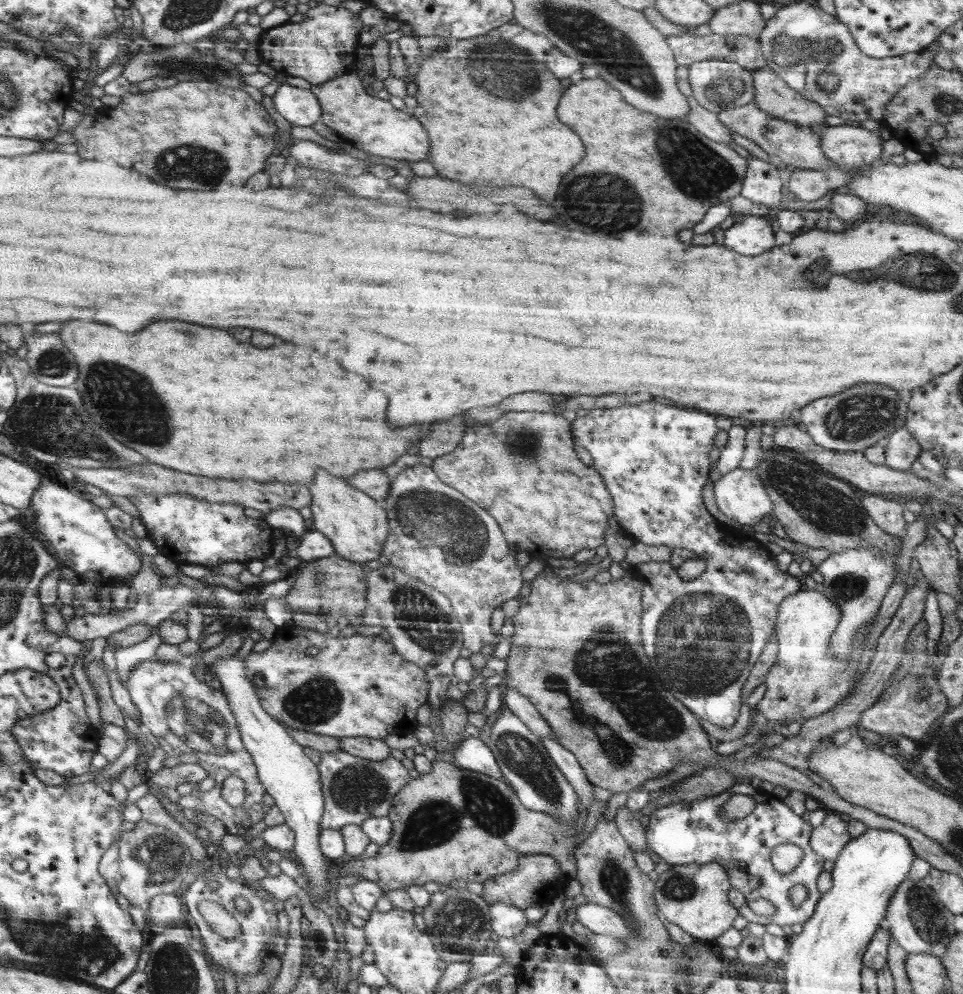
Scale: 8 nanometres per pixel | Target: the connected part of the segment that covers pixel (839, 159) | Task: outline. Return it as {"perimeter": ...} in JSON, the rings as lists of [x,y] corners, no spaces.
{"perimeter":[[[851,125],[826,126],[821,133],[823,137],[822,147],[828,159],[838,163],[843,170],[867,167],[881,158],[884,139],[880,134],[867,128]]]}

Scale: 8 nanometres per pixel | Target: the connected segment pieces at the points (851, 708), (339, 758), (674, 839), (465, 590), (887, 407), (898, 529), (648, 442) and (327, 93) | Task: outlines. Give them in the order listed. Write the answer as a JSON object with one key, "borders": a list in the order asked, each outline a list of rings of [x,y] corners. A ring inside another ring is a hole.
{"borders":[[[[923,577],[922,579],[916,579],[910,590],[903,596],[898,610],[894,613],[889,625],[877,640],[877,649],[873,654],[866,673],[863,674],[862,679],[857,683],[858,686],[855,686],[855,690],[851,692],[850,696],[847,696],[838,707],[832,708],[830,712],[824,712],[822,716],[803,721],[801,732],[797,736],[790,736],[786,738],[783,744],[772,749],[766,748],[768,750],[766,753],[761,753],[760,751],[754,757],[748,758],[748,760],[784,761],[784,763],[792,765],[801,773],[810,773],[807,759],[810,757],[812,750],[819,745],[821,739],[833,736],[838,731],[845,731],[852,726],[856,726],[860,722],[861,714],[878,702],[878,698],[880,698],[883,692],[883,683],[891,677],[895,666],[901,662],[905,641],[912,632],[914,625],[918,624],[923,618],[925,601],[929,590],[931,588],[928,586],[928,580]]],[[[343,751],[324,752],[318,765],[322,774],[326,807],[322,828],[340,830],[348,825],[362,825],[368,819],[388,816],[394,806],[395,796],[409,783],[408,771],[392,757],[373,761],[351,756]]],[[[738,782],[732,787],[726,789],[717,795],[708,796],[708,798],[702,798],[702,800],[692,800],[692,802],[673,802],[669,806],[658,808],[652,815],[649,816],[648,827],[645,831],[645,837],[649,847],[661,856],[662,860],[669,864],[710,864],[716,863],[722,864],[727,869],[731,878],[732,888],[742,892],[745,896],[746,903],[752,902],[752,900],[758,900],[758,898],[766,898],[770,900],[776,907],[776,913],[772,915],[758,915],[750,909],[746,904],[739,908],[740,916],[744,916],[748,922],[757,922],[758,924],[778,924],[783,927],[784,925],[792,926],[793,924],[804,924],[814,914],[814,909],[820,900],[821,893],[816,888],[816,880],[823,871],[822,865],[824,859],[819,854],[816,854],[809,844],[810,833],[812,833],[813,827],[805,822],[800,815],[793,814],[790,808],[787,808],[783,801],[777,798],[773,793],[762,791],[754,788],[750,782]],[[735,794],[745,794],[754,799],[755,808],[749,816],[745,818],[734,820],[726,818],[726,815],[722,813],[723,805],[726,800]],[[784,843],[794,844],[803,852],[803,859],[800,860],[800,864],[792,870],[792,872],[781,873],[774,870],[772,863],[770,862],[770,853],[772,849],[776,848],[776,845],[782,845]],[[740,861],[744,861],[746,868],[742,870],[740,868]],[[750,878],[760,878],[760,888],[750,888],[748,882]],[[796,884],[802,884],[808,889],[808,898],[800,904],[800,906],[794,906],[790,902],[790,889],[796,886]]],[[[422,464],[402,470],[390,484],[388,496],[380,503],[390,518],[390,534],[383,548],[383,555],[388,558],[390,565],[403,569],[408,575],[443,592],[452,601],[459,614],[459,622],[463,625],[468,650],[472,653],[482,652],[486,644],[495,648],[500,636],[494,636],[490,630],[492,612],[502,602],[514,598],[522,586],[520,568],[514,560],[514,549],[508,545],[495,517],[470,497],[440,481],[432,467]]],[[[856,384],[856,388],[848,388],[848,392],[840,392],[840,396],[826,396],[802,408],[799,426],[806,428],[815,443],[824,448],[863,451],[905,426],[906,402],[900,395],[884,384]]],[[[878,494],[864,496],[861,501],[870,518],[878,527],[886,533],[902,536],[908,525],[903,517],[904,504],[895,500],[888,500],[885,496]]],[[[654,400],[650,402],[642,402],[636,405],[622,406],[620,408],[599,408],[589,411],[585,416],[576,417],[572,423],[572,432],[575,433],[576,440],[584,447],[592,457],[592,466],[603,477],[604,485],[610,495],[615,497],[615,515],[616,527],[623,533],[627,541],[638,542],[646,545],[664,545],[671,549],[688,549],[694,551],[696,555],[702,556],[705,560],[705,569],[698,578],[694,580],[682,580],[676,569],[670,565],[669,560],[664,562],[644,562],[638,565],[638,570],[634,572],[634,576],[639,581],[643,581],[643,614],[642,614],[642,636],[643,646],[647,655],[651,659],[652,672],[656,672],[656,676],[660,676],[660,682],[664,689],[669,692],[679,703],[687,706],[691,712],[694,712],[700,719],[708,721],[720,728],[730,728],[736,718],[738,718],[738,710],[740,710],[740,692],[744,692],[744,687],[751,677],[755,664],[759,662],[759,656],[766,650],[767,643],[770,642],[771,636],[775,632],[775,624],[779,618],[779,608],[790,595],[800,591],[800,584],[796,578],[792,578],[790,574],[782,574],[778,570],[778,564],[772,560],[772,556],[768,554],[766,546],[756,544],[754,537],[746,538],[746,542],[740,540],[740,533],[734,533],[730,538],[726,536],[726,532],[722,528],[718,528],[718,524],[712,520],[712,516],[708,514],[708,510],[704,508],[702,502],[702,488],[708,482],[708,474],[710,474],[710,460],[708,460],[708,452],[712,450],[712,438],[717,438],[720,430],[716,426],[716,416],[712,413],[700,411],[698,409],[686,410],[686,407],[675,405],[664,405]]],[[[346,73],[336,80],[312,86],[310,91],[319,97],[322,105],[320,120],[358,150],[399,161],[420,161],[428,157],[430,142],[422,124],[408,110],[396,109],[389,100],[370,96],[357,73]]]]}

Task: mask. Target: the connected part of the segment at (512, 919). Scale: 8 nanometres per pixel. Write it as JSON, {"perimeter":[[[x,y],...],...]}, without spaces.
{"perimeter":[[[496,903],[491,906],[492,931],[499,937],[513,937],[526,932],[524,909],[515,905]]]}

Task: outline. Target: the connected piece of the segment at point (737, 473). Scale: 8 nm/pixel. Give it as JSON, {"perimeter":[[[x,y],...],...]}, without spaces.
{"perimeter":[[[736,467],[714,483],[718,510],[751,529],[760,518],[772,512],[772,500],[760,476],[754,470]]]}

